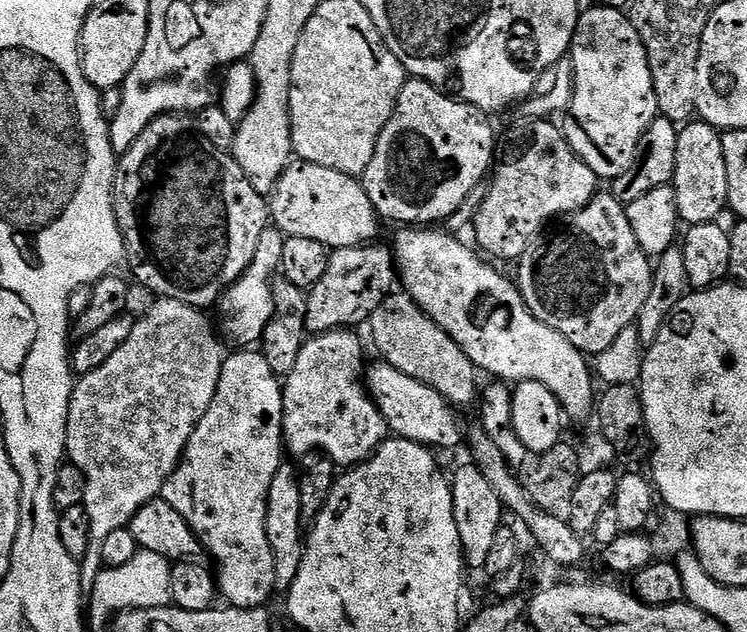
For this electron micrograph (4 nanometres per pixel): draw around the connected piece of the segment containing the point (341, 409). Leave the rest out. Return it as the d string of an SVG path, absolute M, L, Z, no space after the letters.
M341 330L321 332L305 339L294 370L283 381L282 444L294 455L323 454L337 466L355 466L364 463L389 435L387 420L362 383L366 376L364 344L356 334Z

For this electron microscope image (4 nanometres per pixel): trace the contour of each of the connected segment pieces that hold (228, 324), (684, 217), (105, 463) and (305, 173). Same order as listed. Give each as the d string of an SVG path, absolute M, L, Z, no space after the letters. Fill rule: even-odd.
M265 230L262 238L258 238L258 250L255 252L255 258L252 259L250 267L244 272L243 276L231 285L223 298L219 301L220 308L220 324L218 320L218 330L221 337L227 343L234 343L237 347L246 348L259 343L263 339L265 327L269 324L269 320L275 315L275 291L274 291L274 272L278 272L281 267L283 250L285 248L285 237L276 230Z
M692 120L679 131L675 150L675 174L672 187L681 221L688 226L715 223L722 210L727 209L729 179L726 177L725 155L721 133L704 121Z
M177 300L155 301L156 305L136 320L134 330L102 366L79 377L72 390L68 407L66 456L86 474L86 498L83 507L90 518L90 550L80 565L81 593L91 593L98 574L104 568L102 542L114 530L128 527L138 510L163 493L164 483L172 477L193 430L206 414L216 393L218 378L226 359L225 345L217 329L199 308Z
M292 162L277 180L272 200L270 196L270 220L285 237L313 239L329 250L367 245L377 239L376 210L357 177L326 170L326 166Z

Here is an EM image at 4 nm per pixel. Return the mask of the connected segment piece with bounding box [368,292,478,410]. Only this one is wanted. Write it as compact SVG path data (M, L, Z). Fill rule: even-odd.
M389 293L389 296L383 300L381 306L378 306L378 310L368 321L368 326L372 328L372 340L381 355L379 357L385 363L394 366L396 370L400 370L407 377L414 378L416 381L422 382L423 385L430 386L431 389L438 391L438 394L442 394L446 398L448 404L457 409L464 410L464 407L475 403L478 396L478 388L476 392L478 370L466 358L462 348L414 303L408 293Z

